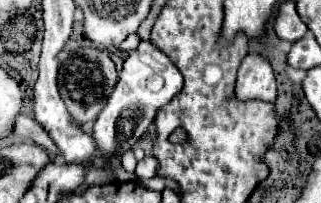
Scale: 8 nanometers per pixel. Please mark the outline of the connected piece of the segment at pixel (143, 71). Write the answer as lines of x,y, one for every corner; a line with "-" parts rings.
141,42
137,50
133,50
121,70
119,82
95,120
93,126
93,140
97,150
103,154
105,160
105,170
111,170
117,182
137,182
135,174
129,174
121,166
121,156
131,150
137,144
137,138
141,138
147,128
153,124
155,114
161,106
165,106
183,86
183,76
177,70
177,66
163,54
159,52
151,42

